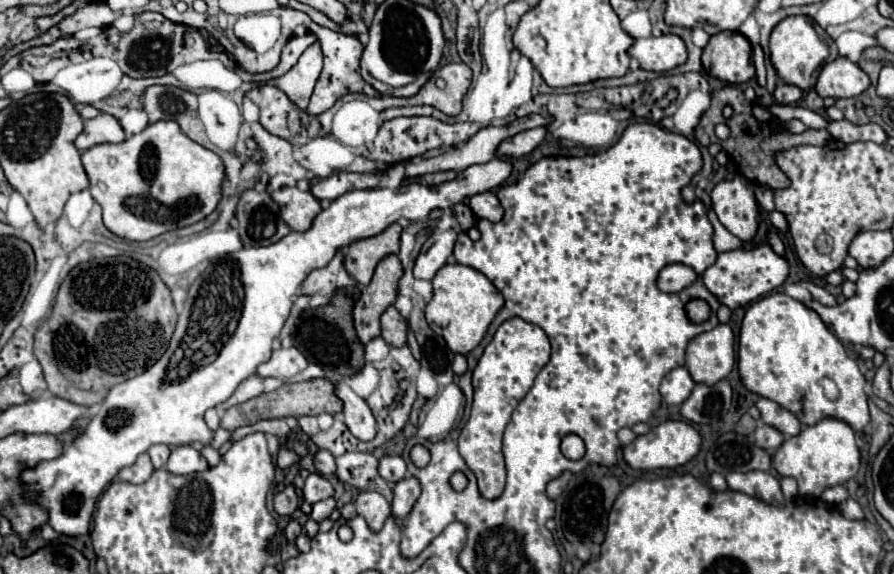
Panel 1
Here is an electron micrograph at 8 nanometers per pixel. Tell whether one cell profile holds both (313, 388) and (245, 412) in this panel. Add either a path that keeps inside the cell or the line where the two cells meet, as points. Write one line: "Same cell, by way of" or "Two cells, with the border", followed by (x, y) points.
Same cell, by way of (280, 404)

